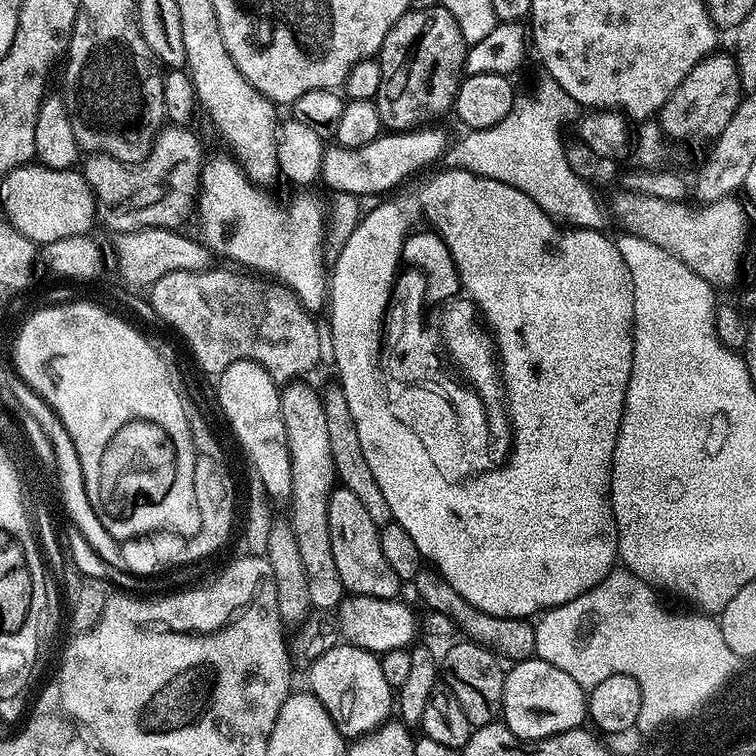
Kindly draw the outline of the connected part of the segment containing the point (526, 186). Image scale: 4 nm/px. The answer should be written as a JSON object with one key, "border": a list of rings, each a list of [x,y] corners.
{"border":[[[548,80],[544,84],[545,86],[540,87],[532,96],[519,95],[512,104],[511,112],[494,126],[471,129],[457,143],[455,141],[449,145],[442,157],[443,165],[447,169],[464,169],[479,176],[492,177],[495,180],[506,182],[507,185],[522,190],[552,219],[565,222],[571,227],[601,231],[606,228],[606,210],[596,198],[595,189],[571,169],[567,147],[562,144],[560,136],[559,127],[570,114],[575,111],[577,113],[578,105],[556,83]]]}

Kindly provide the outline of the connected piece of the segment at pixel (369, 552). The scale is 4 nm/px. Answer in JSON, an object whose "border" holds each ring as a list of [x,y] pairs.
{"border":[[[342,486],[333,487],[328,498],[328,525],[330,526],[330,550],[334,550],[334,563],[338,566],[338,578],[342,578],[345,593],[353,596],[369,596],[394,600],[401,595],[402,581],[390,570],[390,562],[382,554],[380,545],[380,528],[370,518],[370,514],[362,507],[362,501],[355,494],[350,494]]]}

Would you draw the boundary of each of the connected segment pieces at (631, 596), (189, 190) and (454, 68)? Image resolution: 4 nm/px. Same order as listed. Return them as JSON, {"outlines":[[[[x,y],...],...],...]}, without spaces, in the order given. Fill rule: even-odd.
{"outlines":[[[[620,566],[602,578],[598,586],[586,590],[586,594],[578,594],[578,598],[570,602],[547,609],[535,621],[536,656],[570,674],[578,686],[590,690],[614,674],[634,678],[642,690],[642,721],[647,729],[656,728],[673,717],[688,716],[705,697],[712,696],[713,691],[720,688],[736,664],[722,638],[719,623],[711,615],[679,616],[676,612],[667,612],[656,601],[655,594],[653,585]]],[[[174,123],[161,127],[148,156],[137,164],[125,164],[105,152],[89,155],[82,171],[96,199],[97,221],[113,233],[148,227],[179,229],[188,211],[193,211],[200,188],[200,140],[192,130]]],[[[442,6],[434,8],[413,7],[390,30],[386,42],[380,47],[378,59],[382,70],[382,86],[378,86],[376,109],[380,115],[380,123],[385,129],[393,132],[404,132],[409,128],[427,125],[435,116],[451,109],[456,103],[456,92],[465,75],[464,59],[468,56],[469,45],[464,43],[462,30],[458,30],[458,22]]]]}

